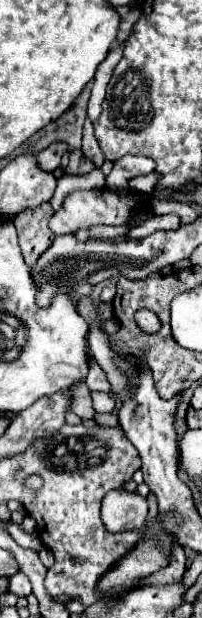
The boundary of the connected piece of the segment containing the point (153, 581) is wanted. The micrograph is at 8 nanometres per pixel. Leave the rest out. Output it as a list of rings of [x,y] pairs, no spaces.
[[[175,545],[169,567],[161,569],[161,573],[155,573],[153,577],[143,579],[141,585],[169,585],[169,583],[179,581],[183,577],[183,573],[185,573],[185,553],[183,553],[181,545]]]

